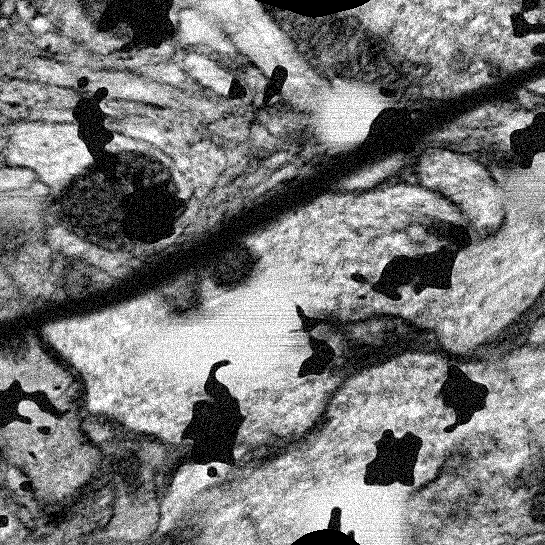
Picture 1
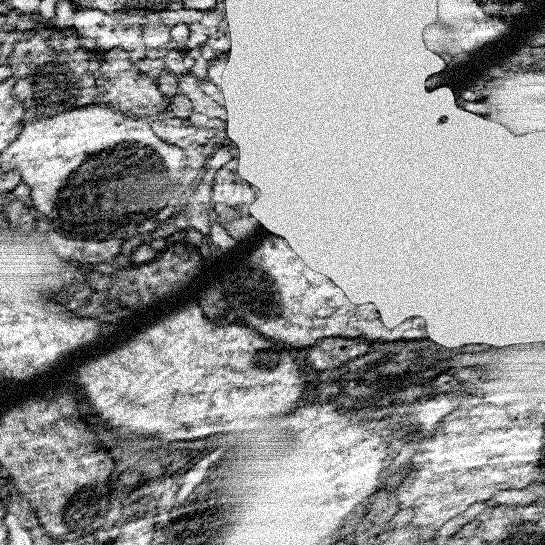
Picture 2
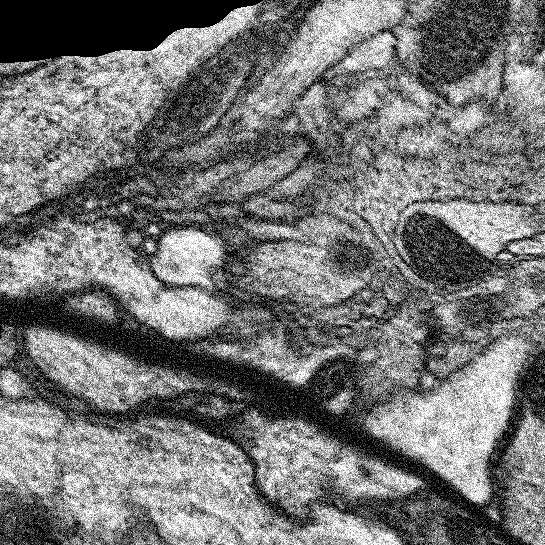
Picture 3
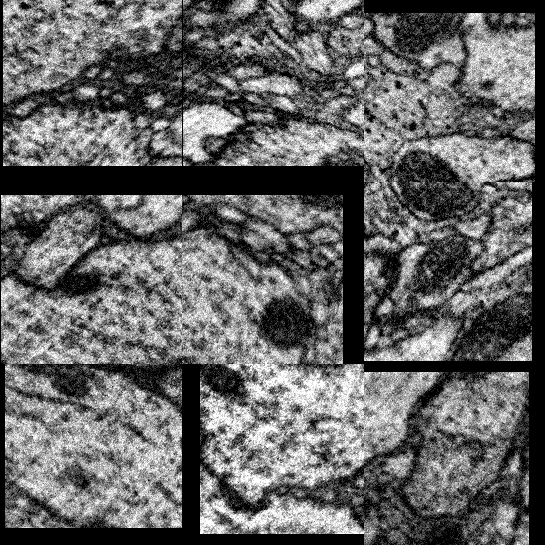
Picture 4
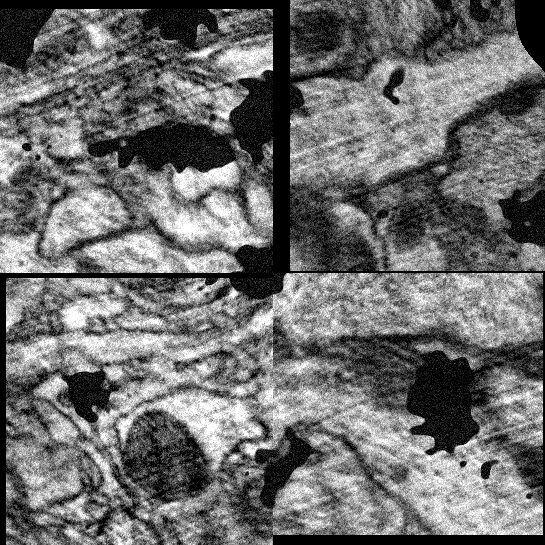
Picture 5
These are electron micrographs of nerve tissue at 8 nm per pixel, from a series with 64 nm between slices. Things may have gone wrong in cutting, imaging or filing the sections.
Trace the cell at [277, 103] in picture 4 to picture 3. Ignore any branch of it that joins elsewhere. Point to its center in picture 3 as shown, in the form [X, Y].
[270, 210]

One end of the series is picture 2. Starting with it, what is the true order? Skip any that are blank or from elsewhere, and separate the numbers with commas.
2, 5, 1, 3, 4

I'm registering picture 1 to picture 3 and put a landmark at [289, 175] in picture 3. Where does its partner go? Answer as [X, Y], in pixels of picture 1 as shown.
[271, 134]

